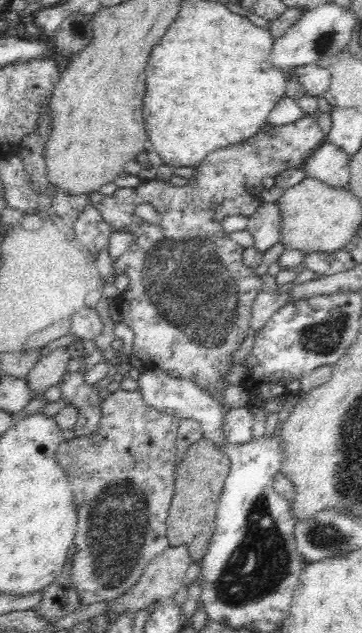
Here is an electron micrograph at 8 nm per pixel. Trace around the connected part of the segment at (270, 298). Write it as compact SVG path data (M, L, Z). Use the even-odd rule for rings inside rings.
M271 288L260 291L255 296L252 304L251 330L259 331L267 323L271 314L277 312L285 304L293 302L295 302L294 298L290 298L290 294L287 291L277 292Z

